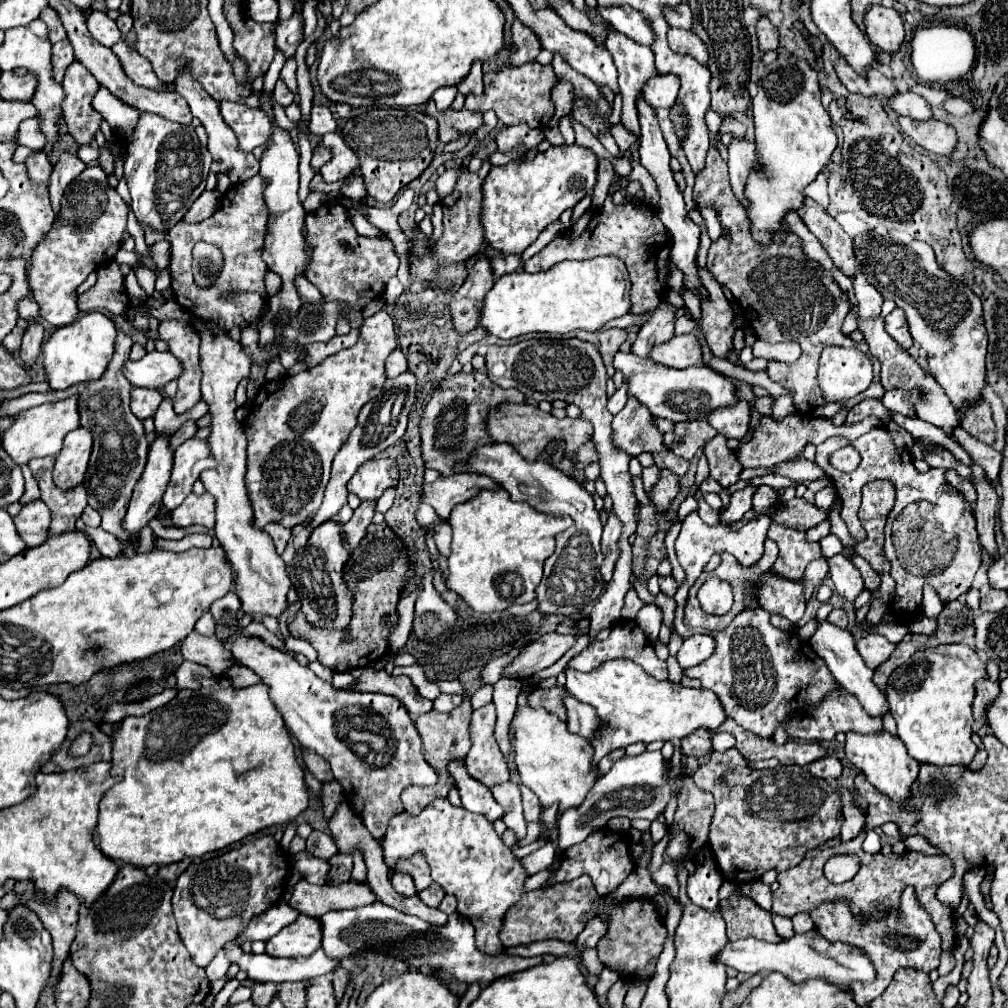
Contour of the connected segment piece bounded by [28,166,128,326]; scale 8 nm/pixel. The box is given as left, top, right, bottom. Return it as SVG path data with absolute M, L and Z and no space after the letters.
M88 166L76 180L72 180L68 192L64 192L60 220L54 220L52 232L38 244L28 270L28 284L40 306L40 316L46 322L64 326L76 320L76 288L90 272L116 256L126 232L126 218L128 204L106 182L106 174L100 166Z

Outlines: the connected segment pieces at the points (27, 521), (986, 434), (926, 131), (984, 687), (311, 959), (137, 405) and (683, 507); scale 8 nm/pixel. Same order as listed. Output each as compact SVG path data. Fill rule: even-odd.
M34 500L20 510L20 522L16 516L14 524L16 524L22 540L26 542L26 546L36 546L48 538L50 520L52 520L52 516L48 512L48 506L42 500Z
M980 400L980 404L972 404L972 408L968 410L968 414L964 414L964 420L962 420L962 428L978 438L980 442L992 446L994 440L996 440L996 424L992 420L992 410L990 410L990 404Z
M900 118L900 128L924 150L938 154L938 156L950 156L956 150L958 136L954 126L938 120L926 120L918 122L912 118Z
M982 680L980 684L976 684L976 698L974 698L974 718L976 722L982 722L984 726L988 726L986 722L986 712L988 708L994 704L994 700L1000 694L1000 686L994 684L992 680Z
M228 942L224 944L226 958L232 964L238 964L240 970L248 974L248 978L256 982L294 982L294 980L310 980L334 970L340 962L328 958L324 950L316 950L308 958L274 958L268 954L246 954L240 944Z
M132 388L132 402L130 408L134 412L136 418L146 420L150 416L156 414L158 406L162 402L162 394L160 390L152 390L152 388Z
M690 495L687 497L684 502L681 503L677 516L680 522L684 520L684 518L693 511L696 511L698 509L698 503L696 502L696 499L693 495Z

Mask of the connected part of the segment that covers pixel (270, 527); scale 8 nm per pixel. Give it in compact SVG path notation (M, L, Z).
M270 522L270 524L266 524L264 526L264 532L268 532L270 534L270 538L274 540L274 546L276 546L276 552L278 554L282 554L284 552L284 548L286 548L286 542L290 540L290 530L288 528L284 528L282 524L278 524L278 522Z

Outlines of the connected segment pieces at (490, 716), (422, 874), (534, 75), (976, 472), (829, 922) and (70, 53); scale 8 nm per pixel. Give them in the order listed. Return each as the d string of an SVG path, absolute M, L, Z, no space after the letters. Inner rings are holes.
M492 702L474 710L470 728L472 748L468 752L468 772L472 778L476 778L488 788L502 784L510 778L506 758L494 736L494 726L496 726L496 708Z
M414 856L412 860L404 860L404 864L398 864L396 870L406 872L406 874L410 874L414 878L416 892L422 892L424 888L428 888L432 884L430 868L428 868L428 864L426 864L426 860L422 856Z
M528 62L524 66L508 66L500 72L490 72L484 76L488 90L484 96L468 96L464 108L470 112L494 110L504 126L518 126L526 122L530 128L544 128L552 118L554 106L550 102L550 88L556 84L556 74L550 66Z
M972 464L972 478L974 486L978 492L978 504L974 508L974 518L976 518L976 530L980 536L980 544L990 556L990 560L998 560L998 544L994 540L994 524L996 524L996 512L998 512L998 496L992 488L992 484L986 480L984 470L976 468Z
M908 886L902 892L900 912L896 912L896 916L888 916L888 920L880 920L880 922L872 922L872 924L864 926L864 924L860 924L860 920L852 918L852 914L848 912L848 904L844 904L842 900L836 904L822 904L820 908L812 910L810 916L814 920L814 928L826 940L848 942L858 948L864 948L870 954L874 968L878 972L876 980L872 984L854 984L852 986L854 1000L862 1006L870 1004L872 998L876 998L884 992L884 988L890 984L890 980L898 968L908 966L908 968L916 968L922 972L930 972L930 970L938 968L938 954L942 952L940 936L938 936L932 920L928 920L928 914L920 908L920 904L916 904L912 886Z
M66 38L52 46L52 66L54 66L56 82L62 82L64 72L72 62L74 62L74 50L70 40Z

